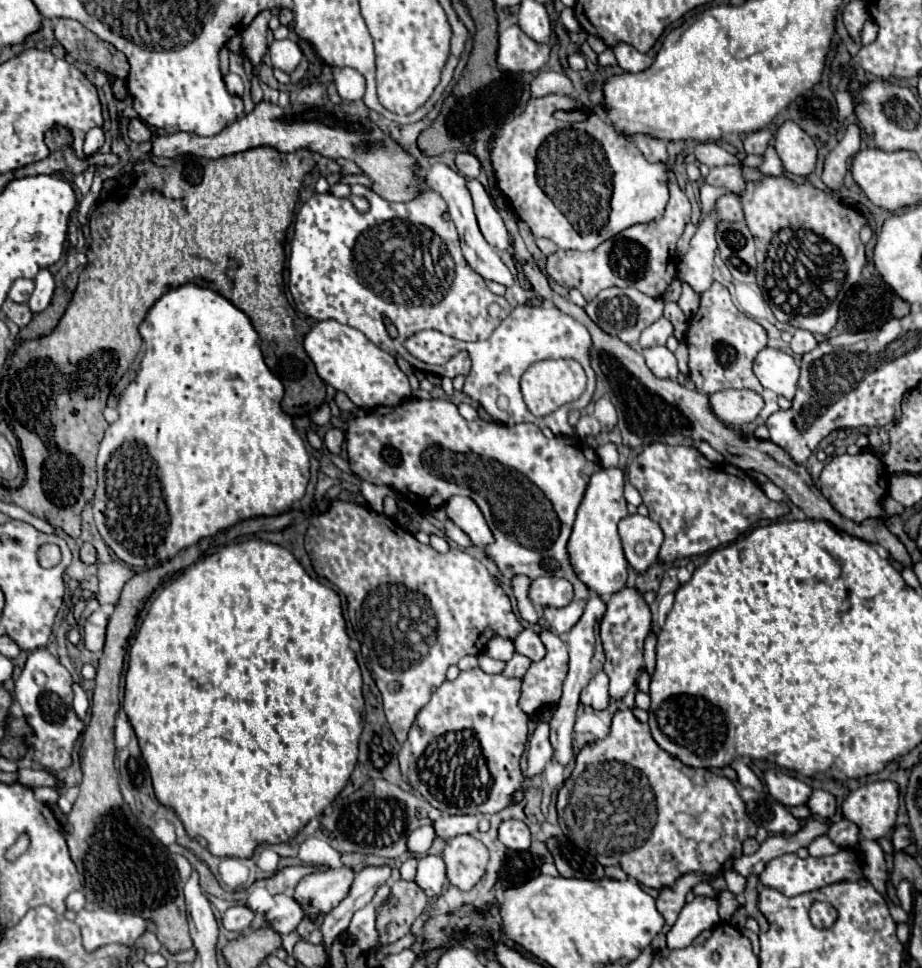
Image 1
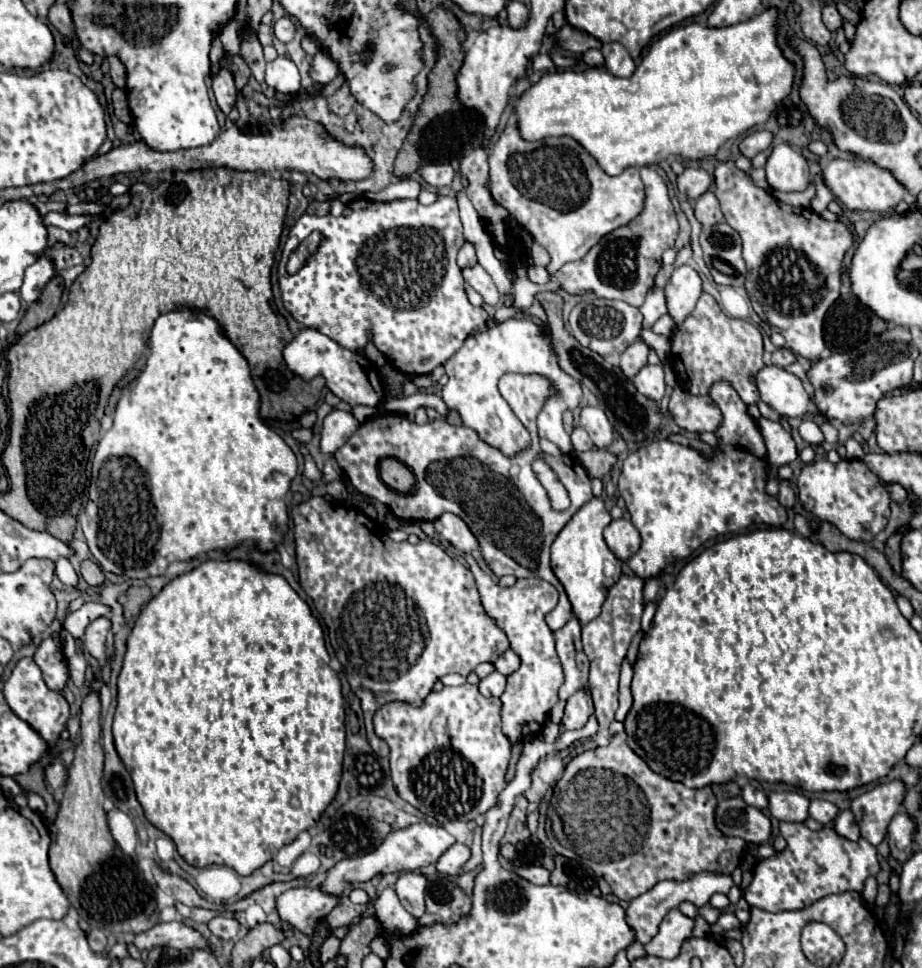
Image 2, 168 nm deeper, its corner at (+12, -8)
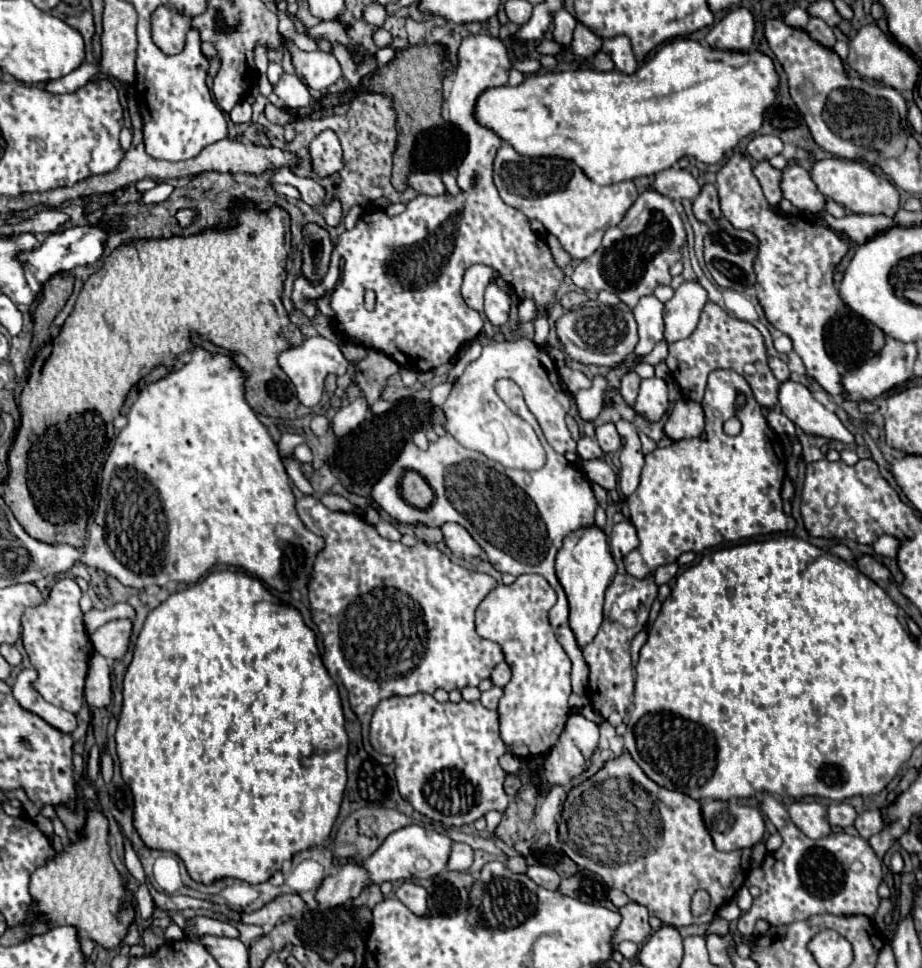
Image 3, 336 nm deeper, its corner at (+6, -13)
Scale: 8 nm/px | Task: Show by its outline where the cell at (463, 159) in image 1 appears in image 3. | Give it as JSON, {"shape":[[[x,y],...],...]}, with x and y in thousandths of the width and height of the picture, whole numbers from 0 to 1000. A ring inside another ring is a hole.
{"shape":[[[451,178],[443,182],[443,192],[451,196],[451,200],[462,200],[462,202],[479,202],[484,198],[479,186],[471,178]]]}

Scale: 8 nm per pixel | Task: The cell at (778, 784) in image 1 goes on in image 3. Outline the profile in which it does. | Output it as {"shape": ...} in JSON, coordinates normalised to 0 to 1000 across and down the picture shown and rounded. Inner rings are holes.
{"shape":[[[861,829],[855,833],[861,851],[879,866],[894,866],[902,862],[896,833],[887,829]]]}

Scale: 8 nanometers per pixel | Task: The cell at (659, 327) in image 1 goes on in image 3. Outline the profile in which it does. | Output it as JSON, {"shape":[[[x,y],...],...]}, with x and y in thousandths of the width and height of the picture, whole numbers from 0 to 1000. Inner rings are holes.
{"shape":[[[681,384],[679,388],[675,388],[672,407],[681,419],[688,419],[690,409],[692,409],[692,399],[694,399],[694,390],[688,384]]]}

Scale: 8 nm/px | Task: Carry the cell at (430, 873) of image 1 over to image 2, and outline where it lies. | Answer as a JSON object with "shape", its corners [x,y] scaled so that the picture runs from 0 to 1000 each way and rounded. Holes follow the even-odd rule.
{"shape":[[[440,900],[430,910],[430,923],[434,927],[436,937],[449,947],[456,949],[462,941],[460,923],[462,923],[462,906],[456,900]]]}

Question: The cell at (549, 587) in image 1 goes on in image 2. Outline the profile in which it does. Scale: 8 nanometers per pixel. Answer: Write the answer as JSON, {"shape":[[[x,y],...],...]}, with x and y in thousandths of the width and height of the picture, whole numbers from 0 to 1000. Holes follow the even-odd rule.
{"shape":[[[505,571],[503,577],[516,598],[525,629],[529,631],[529,635],[534,635],[534,639],[538,639],[540,648],[547,650],[547,654],[553,660],[553,668],[566,681],[564,691],[551,697],[549,714],[542,720],[544,753],[555,768],[570,761],[579,761],[592,747],[594,735],[605,726],[605,710],[612,704],[610,687],[601,670],[601,658],[590,642],[592,633],[597,633],[605,623],[605,611],[597,602],[590,602],[588,598],[562,598],[560,604],[544,608],[518,586],[516,577],[510,571]]]}

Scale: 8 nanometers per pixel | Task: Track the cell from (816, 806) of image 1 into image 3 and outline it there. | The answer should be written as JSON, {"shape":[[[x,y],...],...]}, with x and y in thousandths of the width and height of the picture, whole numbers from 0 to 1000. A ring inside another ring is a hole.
{"shape":[[[905,831],[905,833],[898,833],[898,843],[900,843],[900,851],[902,853],[911,853],[911,855],[918,855],[918,853],[924,853],[926,847],[928,847],[928,837],[922,833],[922,831]]]}

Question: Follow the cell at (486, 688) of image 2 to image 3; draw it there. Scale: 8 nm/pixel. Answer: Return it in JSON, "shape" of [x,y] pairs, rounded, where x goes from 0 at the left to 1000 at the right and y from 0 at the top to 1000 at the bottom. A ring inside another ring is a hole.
{"shape":[[[534,709],[531,713],[523,715],[521,725],[523,725],[523,729],[525,729],[525,731],[538,733],[538,731],[540,731],[540,723],[542,723],[542,719],[544,719],[544,711],[536,711],[536,709]]]}

